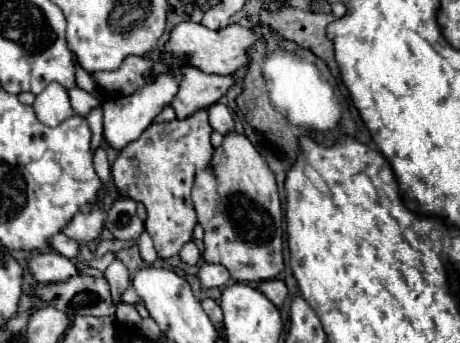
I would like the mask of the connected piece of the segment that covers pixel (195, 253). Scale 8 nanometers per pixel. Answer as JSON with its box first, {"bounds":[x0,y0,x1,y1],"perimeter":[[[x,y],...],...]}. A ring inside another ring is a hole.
{"bounds":[179,240,201,264],"perimeter":[[[191,240],[191,242],[187,242],[185,246],[183,246],[183,250],[179,252],[179,256],[181,256],[181,260],[183,262],[187,262],[187,264],[197,264],[197,258],[201,258],[201,252],[197,250],[197,244]]]}

